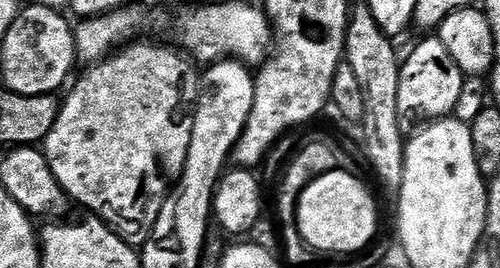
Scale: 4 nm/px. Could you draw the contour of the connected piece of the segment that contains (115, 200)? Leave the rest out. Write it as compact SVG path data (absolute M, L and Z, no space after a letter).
M141 39L131 45L125 45L123 49L113 53L112 56L105 57L100 64L91 66L85 72L88 74L76 86L73 84L67 90L68 98L66 96L63 98L58 119L54 119L54 127L50 127L50 135L46 135L46 139L42 143L44 154L50 163L50 171L54 171L54 179L58 179L58 183L69 198L75 204L77 201L78 204L85 205L88 208L85 210L89 214L99 217L107 225L112 226L133 247L143 246L144 242L148 240L154 223L164 206L164 200L167 199L174 183L180 180L182 171L186 167L190 139L194 131L196 106L200 103L202 92L201 70L196 70L197 62L187 52L181 51L179 48L171 49L168 45L151 45L150 42L151 40Z

